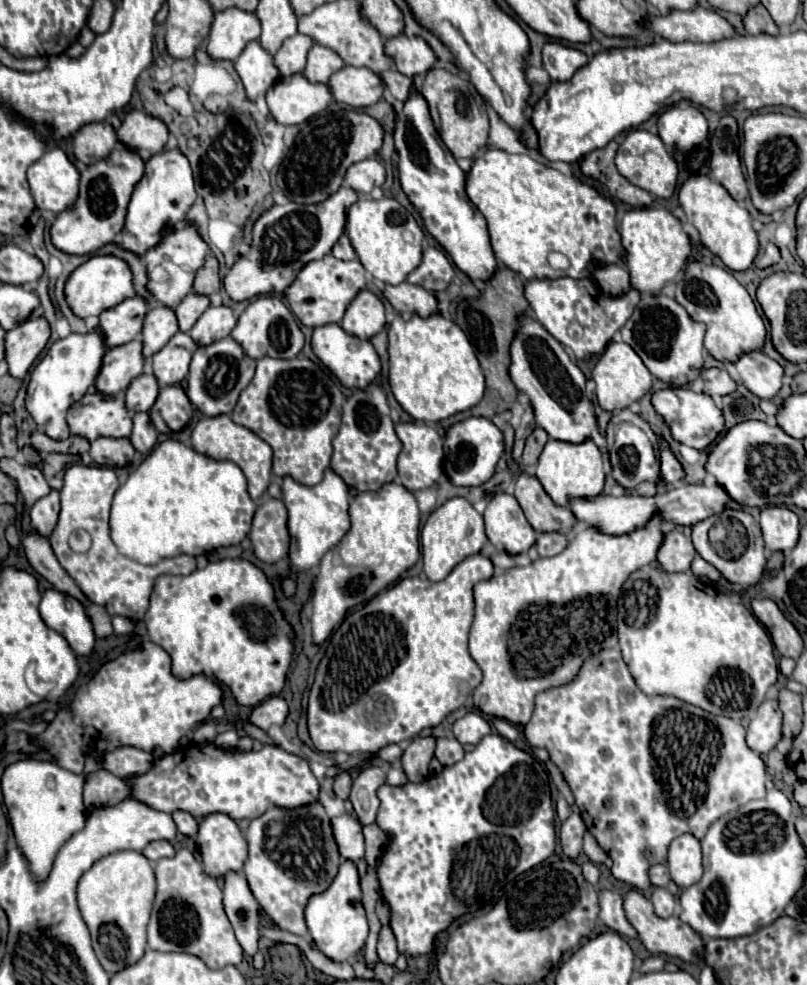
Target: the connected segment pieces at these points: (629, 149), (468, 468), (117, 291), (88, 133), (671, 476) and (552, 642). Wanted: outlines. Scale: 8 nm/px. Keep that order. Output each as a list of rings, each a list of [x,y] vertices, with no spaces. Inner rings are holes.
[[[630,130],[618,148],[616,168],[628,182],[632,182],[638,188],[648,190],[650,194],[658,198],[670,198],[674,194],[678,168],[676,168],[674,158],[666,152],[662,140],[656,134],[650,134],[646,130]]]
[[[472,416],[468,420],[456,422],[448,428],[444,436],[444,472],[454,486],[482,486],[496,472],[496,464],[504,452],[502,432],[488,420]]]
[[[92,256],[70,274],[64,286],[64,298],[78,318],[98,316],[100,312],[132,296],[136,296],[134,286],[132,286],[132,272],[128,264],[116,256]]]
[[[108,122],[86,124],[74,134],[74,156],[84,164],[92,164],[106,158],[116,140],[116,132]]]
[[[664,444],[664,448],[662,448],[662,474],[660,474],[660,480],[664,480],[664,482],[678,482],[682,478],[684,478],[684,470],[682,470],[680,462],[674,458],[674,454],[668,448],[668,444]]]
[[[654,516],[642,530],[634,530],[626,536],[606,536],[606,534],[600,534],[600,532],[594,532],[594,528],[584,528],[582,532],[578,532],[574,536],[574,540],[570,540],[568,548],[564,552],[560,552],[558,556],[552,556],[552,558],[538,558],[536,562],[530,562],[528,566],[516,566],[516,568],[510,568],[506,570],[504,574],[496,574],[494,578],[490,580],[484,580],[484,582],[478,582],[474,586],[474,598],[476,598],[476,616],[474,616],[474,624],[470,628],[470,654],[472,658],[476,660],[476,664],[480,666],[480,670],[484,672],[484,680],[482,684],[474,690],[474,706],[486,714],[486,716],[498,716],[498,718],[504,718],[512,724],[526,724],[532,716],[532,710],[534,710],[534,698],[536,694],[544,692],[544,690],[550,690],[550,688],[558,688],[558,686],[564,686],[564,684],[570,684],[576,676],[578,676],[578,670],[580,666],[584,664],[584,660],[594,654],[594,652],[600,652],[602,648],[614,648],[618,644],[618,636],[616,636],[616,604],[618,604],[618,596],[620,596],[620,588],[622,584],[626,582],[626,578],[640,570],[642,566],[648,566],[652,562],[656,562],[656,552],[662,544],[662,524],[664,520],[660,516]],[[580,626],[580,656],[576,654],[576,644],[574,644],[574,632],[578,630]]]

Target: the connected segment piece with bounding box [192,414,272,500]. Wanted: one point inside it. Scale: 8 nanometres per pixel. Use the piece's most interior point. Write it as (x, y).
(218, 437)

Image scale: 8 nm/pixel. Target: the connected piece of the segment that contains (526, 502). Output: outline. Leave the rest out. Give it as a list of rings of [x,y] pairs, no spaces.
[[[520,472],[516,478],[514,496],[522,506],[528,522],[536,532],[570,532],[574,520],[570,520],[570,512],[566,508],[556,506],[552,498],[544,492],[540,480],[526,472]]]

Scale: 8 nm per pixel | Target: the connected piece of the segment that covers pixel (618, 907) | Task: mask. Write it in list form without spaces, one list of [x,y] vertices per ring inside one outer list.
[[[598,890],[598,904],[600,904],[600,912],[598,918],[600,922],[604,922],[610,930],[628,936],[628,938],[636,938],[638,934],[634,932],[634,928],[630,928],[630,922],[626,920],[626,914],[622,912],[622,896],[610,890]]]

